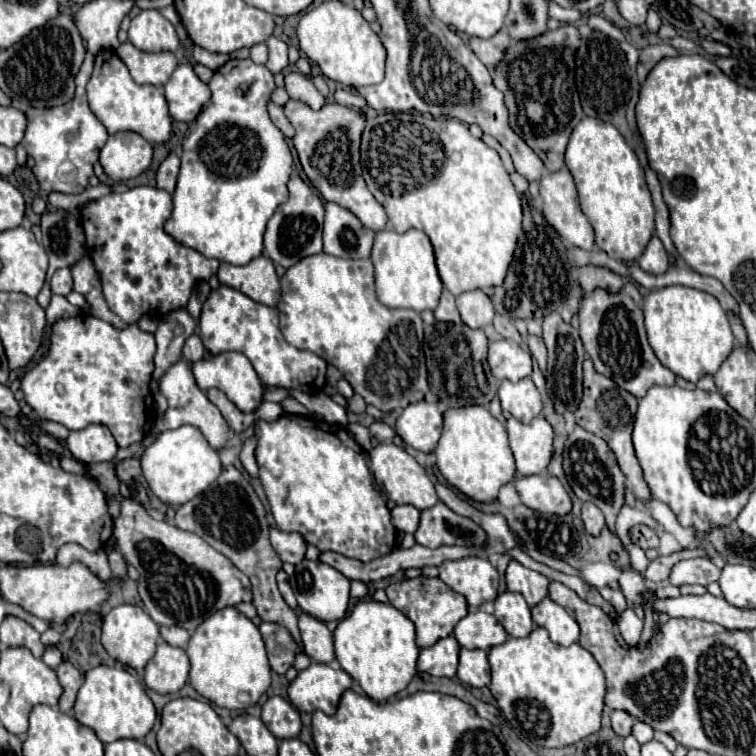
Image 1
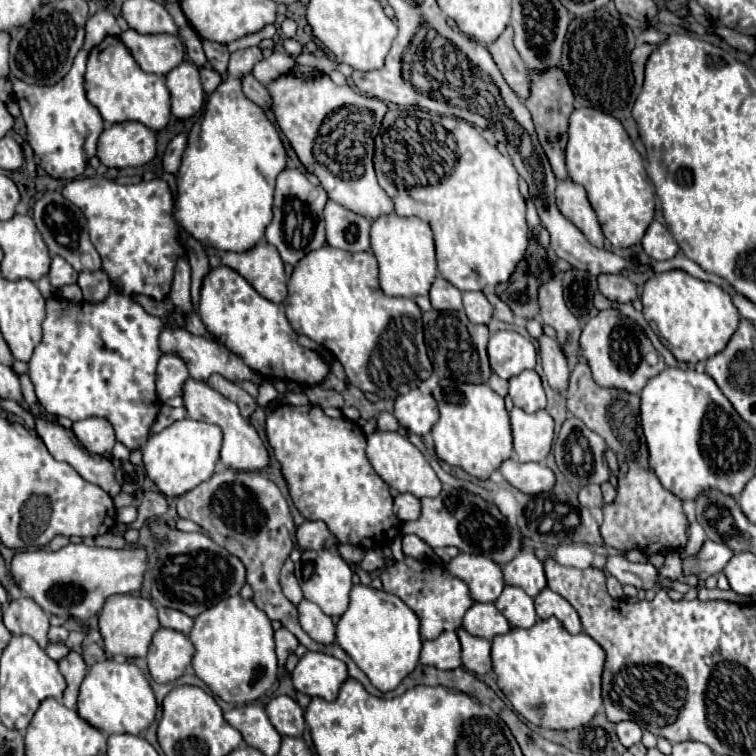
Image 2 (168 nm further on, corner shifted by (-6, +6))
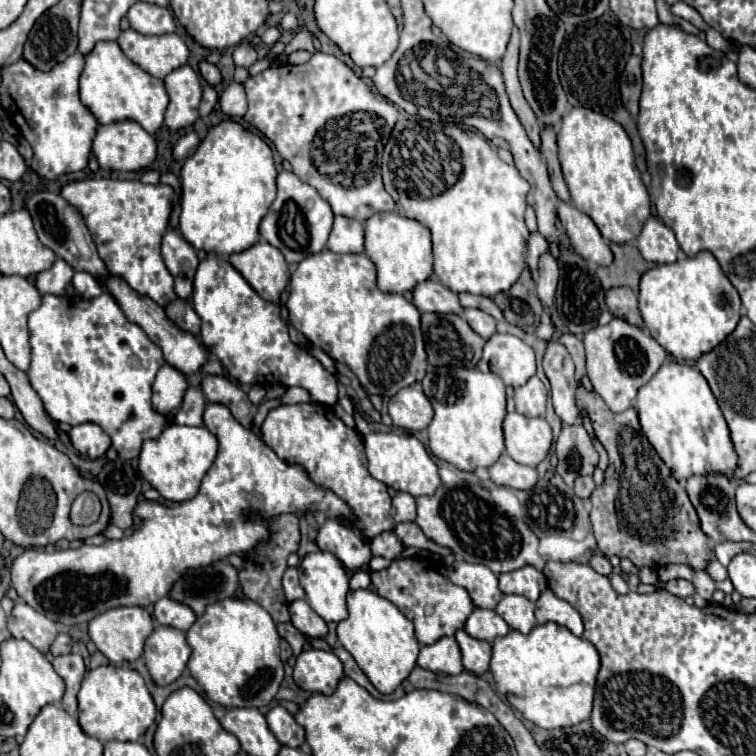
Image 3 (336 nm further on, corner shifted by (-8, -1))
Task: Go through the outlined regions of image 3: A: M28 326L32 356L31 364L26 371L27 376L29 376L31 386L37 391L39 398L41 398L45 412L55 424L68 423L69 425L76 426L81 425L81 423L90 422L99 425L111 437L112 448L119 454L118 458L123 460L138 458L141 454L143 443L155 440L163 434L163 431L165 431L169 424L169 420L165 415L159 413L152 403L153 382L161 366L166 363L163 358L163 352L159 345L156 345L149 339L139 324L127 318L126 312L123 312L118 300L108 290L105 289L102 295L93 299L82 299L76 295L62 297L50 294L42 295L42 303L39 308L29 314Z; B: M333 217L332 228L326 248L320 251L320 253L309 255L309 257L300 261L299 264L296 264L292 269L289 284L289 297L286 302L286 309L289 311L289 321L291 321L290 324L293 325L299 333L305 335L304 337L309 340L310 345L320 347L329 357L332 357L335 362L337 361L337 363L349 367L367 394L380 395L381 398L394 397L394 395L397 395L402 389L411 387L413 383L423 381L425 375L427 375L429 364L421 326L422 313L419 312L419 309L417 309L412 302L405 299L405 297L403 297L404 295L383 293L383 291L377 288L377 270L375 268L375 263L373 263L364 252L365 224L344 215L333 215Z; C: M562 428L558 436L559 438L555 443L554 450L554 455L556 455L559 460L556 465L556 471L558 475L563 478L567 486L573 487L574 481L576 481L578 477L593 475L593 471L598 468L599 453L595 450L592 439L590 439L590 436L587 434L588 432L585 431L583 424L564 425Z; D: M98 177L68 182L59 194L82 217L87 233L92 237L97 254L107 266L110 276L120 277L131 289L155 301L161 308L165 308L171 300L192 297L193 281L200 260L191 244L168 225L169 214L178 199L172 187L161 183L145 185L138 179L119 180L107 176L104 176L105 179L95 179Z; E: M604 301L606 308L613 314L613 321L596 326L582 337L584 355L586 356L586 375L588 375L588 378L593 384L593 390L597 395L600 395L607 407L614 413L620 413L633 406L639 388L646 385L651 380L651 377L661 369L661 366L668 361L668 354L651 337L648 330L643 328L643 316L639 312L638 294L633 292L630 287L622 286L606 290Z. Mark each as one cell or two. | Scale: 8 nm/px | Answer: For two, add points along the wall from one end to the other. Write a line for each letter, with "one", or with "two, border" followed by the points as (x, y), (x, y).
A: one
B: two, border (325, 248), (339, 254), (364, 252)
C: one
D: two, border (168, 225), (161, 239), (160, 254), (173, 280), (174, 293), (178, 297)
E: two, border (613, 316), (619, 316), (632, 324), (642, 327)

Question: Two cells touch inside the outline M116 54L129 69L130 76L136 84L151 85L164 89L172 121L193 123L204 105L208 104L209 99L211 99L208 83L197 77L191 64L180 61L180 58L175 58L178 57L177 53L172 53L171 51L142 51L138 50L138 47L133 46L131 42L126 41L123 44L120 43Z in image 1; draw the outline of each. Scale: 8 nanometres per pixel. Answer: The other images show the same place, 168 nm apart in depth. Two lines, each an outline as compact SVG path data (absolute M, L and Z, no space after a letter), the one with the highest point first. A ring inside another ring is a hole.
M128 41L120 43L116 54L129 69L130 76L136 84L156 88L164 88L180 62L180 58L175 58L178 57L177 53L142 51Z
M185 61L178 63L163 89L172 121L193 123L211 99L208 83L200 80L193 66Z

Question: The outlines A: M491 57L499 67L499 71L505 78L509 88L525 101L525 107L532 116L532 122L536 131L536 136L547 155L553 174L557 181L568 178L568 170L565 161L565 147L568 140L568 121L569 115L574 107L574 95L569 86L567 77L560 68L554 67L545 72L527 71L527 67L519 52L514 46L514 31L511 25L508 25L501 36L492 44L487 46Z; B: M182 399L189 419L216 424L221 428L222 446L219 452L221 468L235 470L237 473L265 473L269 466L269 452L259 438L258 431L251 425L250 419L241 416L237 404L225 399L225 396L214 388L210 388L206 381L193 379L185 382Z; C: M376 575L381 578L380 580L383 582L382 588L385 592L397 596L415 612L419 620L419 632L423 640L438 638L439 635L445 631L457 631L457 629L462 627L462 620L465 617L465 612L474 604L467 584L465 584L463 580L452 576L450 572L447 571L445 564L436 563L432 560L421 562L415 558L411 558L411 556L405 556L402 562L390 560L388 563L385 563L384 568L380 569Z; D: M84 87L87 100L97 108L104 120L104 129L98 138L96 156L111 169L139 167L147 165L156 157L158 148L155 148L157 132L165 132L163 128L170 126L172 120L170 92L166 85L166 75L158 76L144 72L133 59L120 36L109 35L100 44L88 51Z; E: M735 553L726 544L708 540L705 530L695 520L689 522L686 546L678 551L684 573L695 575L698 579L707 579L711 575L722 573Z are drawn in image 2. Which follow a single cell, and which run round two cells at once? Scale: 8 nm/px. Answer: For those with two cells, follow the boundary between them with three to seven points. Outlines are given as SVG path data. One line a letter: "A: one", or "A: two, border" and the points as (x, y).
A: two, border (528, 71), (529, 92), (525, 101)
B: one
C: one
D: two, border (105, 124), (128, 119), (140, 121), (156, 132)
E: two, border (707, 539), (694, 556), (688, 556), (682, 561)

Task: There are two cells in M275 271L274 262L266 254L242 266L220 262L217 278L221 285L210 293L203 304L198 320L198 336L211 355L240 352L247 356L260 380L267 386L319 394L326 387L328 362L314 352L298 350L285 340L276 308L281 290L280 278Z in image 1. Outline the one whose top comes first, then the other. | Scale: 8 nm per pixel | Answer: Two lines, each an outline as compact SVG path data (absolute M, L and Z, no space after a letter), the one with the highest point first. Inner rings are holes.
M264 254L242 266L220 262L217 278L221 285L238 290L259 304L276 307L281 290L275 271L274 262Z
M219 285L210 293L201 310L197 333L211 355L240 352L247 356L260 380L267 386L300 390L305 394L319 394L326 387L328 362L314 352L298 350L285 340L280 330L279 310L259 304L229 286Z

